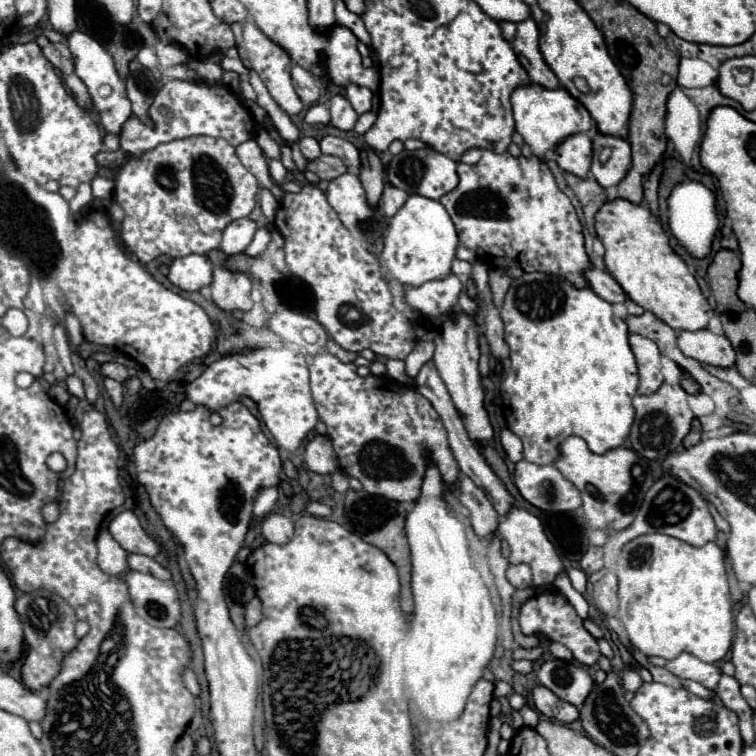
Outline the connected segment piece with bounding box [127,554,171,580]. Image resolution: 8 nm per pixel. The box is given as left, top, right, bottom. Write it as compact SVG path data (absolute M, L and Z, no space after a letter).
M129 554L127 556L129 562L129 570L137 570L137 572L145 572L145 574L153 574L159 580L169 580L171 572L167 568L163 568L159 562L155 562L149 556L141 556L141 554Z

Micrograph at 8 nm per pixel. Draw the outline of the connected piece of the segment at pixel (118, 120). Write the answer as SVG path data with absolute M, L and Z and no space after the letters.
M79 30L71 32L65 36L65 44L71 50L73 62L75 62L75 72L77 76L85 82L85 86L89 88L91 100L93 100L93 108L88 111L95 121L105 130L111 132L113 136L119 136L123 130L123 124L131 118L131 102L127 100L127 90L125 90L125 80L119 78L115 66L113 66L113 58L111 54L97 42L93 40L89 34L83 34Z

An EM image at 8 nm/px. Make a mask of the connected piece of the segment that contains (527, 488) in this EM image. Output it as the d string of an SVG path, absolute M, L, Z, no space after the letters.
M527 460L517 462L513 482L521 496L545 512L571 512L581 506L579 490L551 466L531 464Z

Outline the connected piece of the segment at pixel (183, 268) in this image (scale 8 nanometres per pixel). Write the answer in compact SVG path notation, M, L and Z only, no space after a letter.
M183 256L175 258L169 266L169 282L181 290L195 292L211 284L211 262L207 256Z

